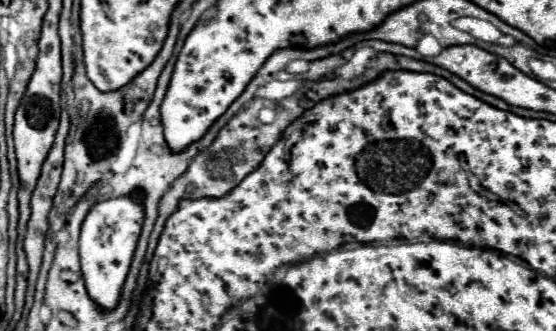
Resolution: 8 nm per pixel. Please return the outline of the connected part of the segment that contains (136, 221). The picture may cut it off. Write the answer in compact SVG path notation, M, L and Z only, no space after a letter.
M126 198L102 200L90 208L80 230L80 264L90 298L102 308L112 310L118 304L134 248L142 228L142 210L126 210Z

